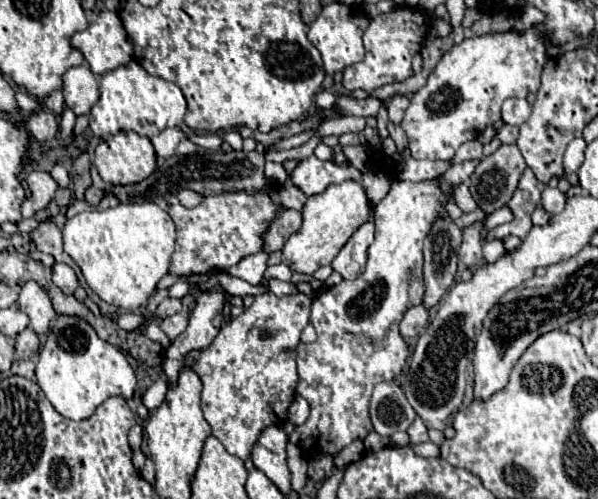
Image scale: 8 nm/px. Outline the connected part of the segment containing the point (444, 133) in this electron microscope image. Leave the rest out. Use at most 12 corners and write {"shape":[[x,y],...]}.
{"shape":[[532,27],[464,39],[410,97],[414,159],[452,159],[540,87]]}

